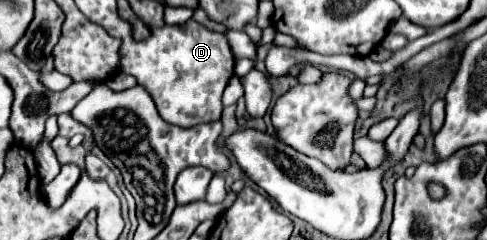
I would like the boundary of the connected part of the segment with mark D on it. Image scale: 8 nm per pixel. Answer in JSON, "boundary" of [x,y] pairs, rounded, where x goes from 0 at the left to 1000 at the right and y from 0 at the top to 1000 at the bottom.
{"boundary":[[[386,83],[374,108],[333,108],[316,117],[312,150],[296,175],[255,175],[246,208],[246,300],[271,308],[283,350],[292,350],[316,408],[329,483],[357,525],[394,533],[402,517],[419,517],[431,500],[448,500],[456,475],[456,383],[480,308],[480,233],[464,175],[464,158],[448,133],[423,125],[415,100]]]}

